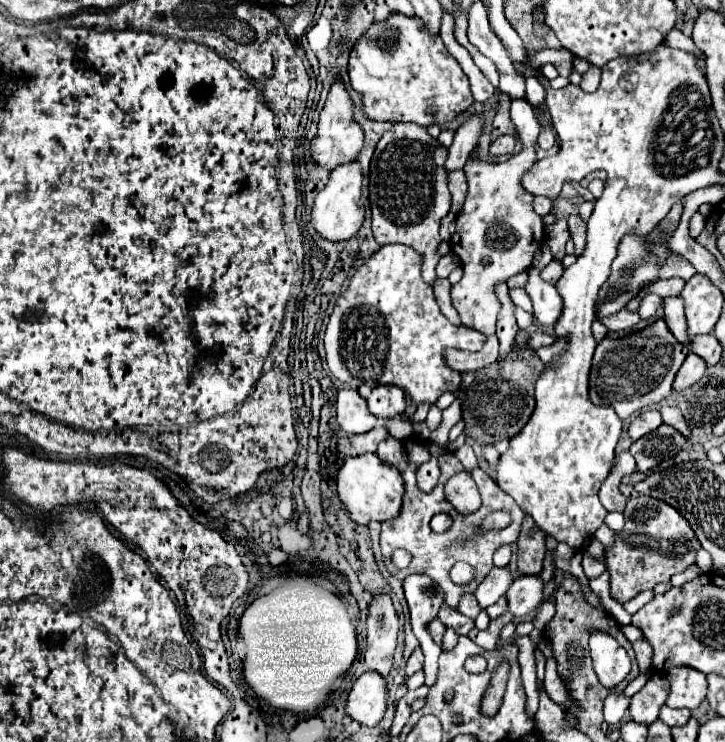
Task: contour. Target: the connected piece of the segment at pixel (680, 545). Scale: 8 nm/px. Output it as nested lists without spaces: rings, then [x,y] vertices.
[[[634,496],[626,504],[624,510],[626,526],[618,532],[616,544],[606,548],[606,568],[610,572],[610,590],[618,602],[634,598],[642,590],[652,590],[660,582],[668,582],[668,578],[676,572],[686,570],[696,560],[696,552],[700,548],[694,530],[684,520],[684,516],[656,500],[652,496]]]

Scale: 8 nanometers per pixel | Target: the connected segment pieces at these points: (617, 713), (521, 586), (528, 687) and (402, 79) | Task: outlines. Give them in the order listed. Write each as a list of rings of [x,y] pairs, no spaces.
[[[610,694],[606,700],[604,700],[604,720],[608,724],[620,724],[626,708],[628,708],[630,700],[624,696],[624,694]]]
[[[518,576],[506,598],[510,612],[516,618],[524,618],[544,602],[544,582],[540,576]]]
[[[516,636],[516,646],[518,646],[518,658],[520,658],[520,668],[522,668],[522,682],[524,690],[528,696],[526,710],[534,716],[538,708],[538,690],[536,690],[536,662],[534,662],[534,644],[530,636]]]
[[[392,14],[386,22],[374,22],[368,32],[354,44],[348,60],[348,76],[352,88],[362,94],[364,112],[372,120],[416,122],[420,126],[444,124],[474,102],[468,76],[462,72],[454,56],[446,50],[442,38],[430,36],[418,18],[408,18],[402,14]]]

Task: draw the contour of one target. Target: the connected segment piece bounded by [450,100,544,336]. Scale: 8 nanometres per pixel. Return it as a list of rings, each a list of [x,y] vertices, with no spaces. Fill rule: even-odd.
[[[514,100],[510,106],[510,120],[516,132],[520,132],[522,150],[506,162],[490,164],[480,160],[468,160],[464,172],[468,176],[468,194],[460,210],[460,226],[450,240],[452,252],[460,256],[464,276],[452,286],[452,304],[458,310],[462,324],[492,336],[496,332],[496,318],[502,308],[496,296],[496,284],[506,282],[510,276],[526,272],[534,260],[534,250],[540,248],[540,240],[534,230],[542,230],[544,222],[534,212],[530,192],[522,188],[522,176],[536,164],[536,140],[540,124],[536,112],[526,100]],[[460,228],[460,240],[458,240]]]

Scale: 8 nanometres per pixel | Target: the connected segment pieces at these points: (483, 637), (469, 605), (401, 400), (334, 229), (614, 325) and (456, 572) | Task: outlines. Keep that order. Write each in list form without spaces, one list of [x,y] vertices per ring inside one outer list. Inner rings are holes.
[[[504,612],[500,618],[496,618],[496,620],[490,622],[488,630],[480,632],[478,628],[474,628],[468,636],[470,636],[478,646],[482,646],[482,648],[486,648],[486,650],[494,650],[496,638],[500,636],[500,630],[502,630],[506,624],[510,624],[510,622],[514,622],[514,616],[510,616],[510,612]]]
[[[464,594],[462,600],[460,600],[460,604],[458,604],[458,610],[460,610],[462,614],[470,616],[470,618],[476,618],[476,616],[482,612],[482,608],[480,608],[480,604],[476,602],[474,594]]]
[[[394,384],[378,386],[368,396],[368,410],[380,420],[394,418],[406,410],[406,394]]]
[[[350,160],[350,164],[340,164],[332,170],[328,184],[320,190],[320,194],[314,200],[312,208],[312,220],[320,236],[328,240],[348,240],[352,238],[362,222],[364,222],[364,204],[362,204],[362,168],[358,160]]]
[[[620,310],[614,316],[608,318],[600,318],[600,322],[610,330],[610,332],[628,332],[632,328],[636,328],[636,324],[640,324],[640,316],[638,314],[630,314],[628,310]]]
[[[456,562],[452,568],[452,582],[458,586],[468,585],[474,579],[474,569],[467,563]]]

